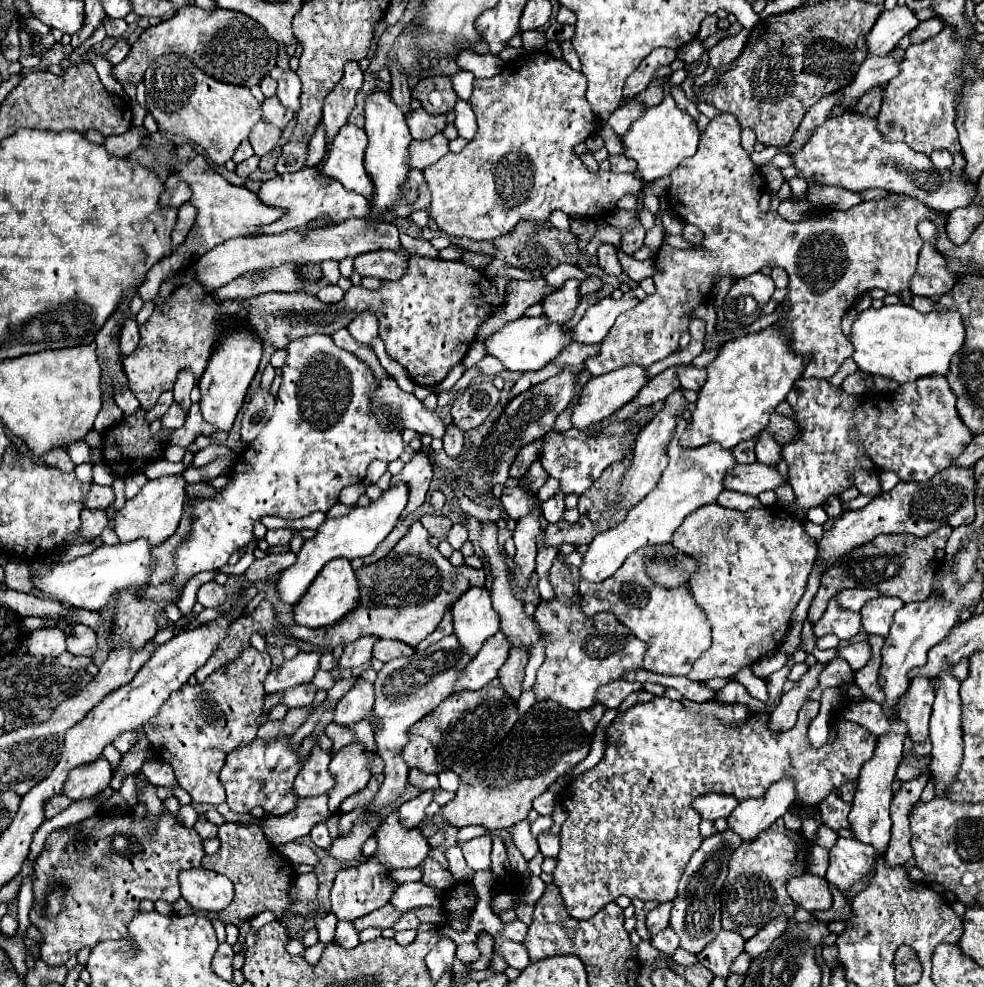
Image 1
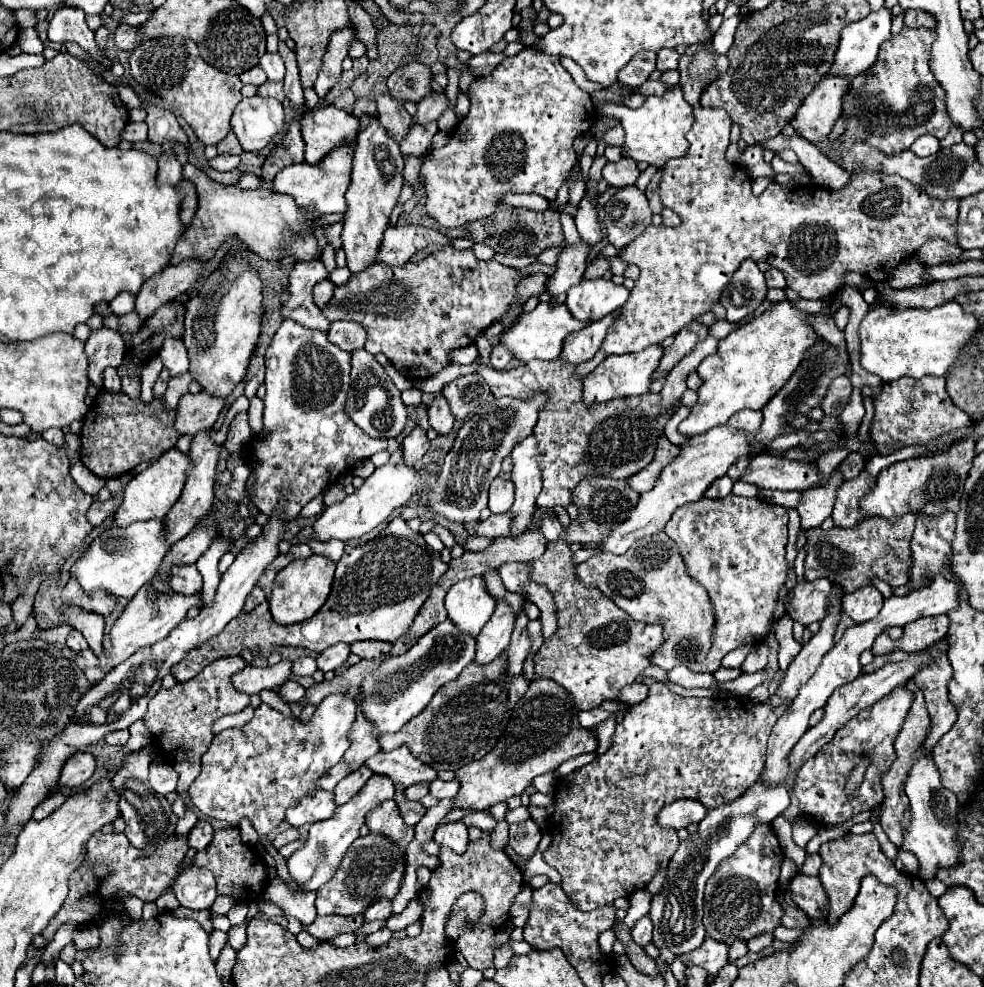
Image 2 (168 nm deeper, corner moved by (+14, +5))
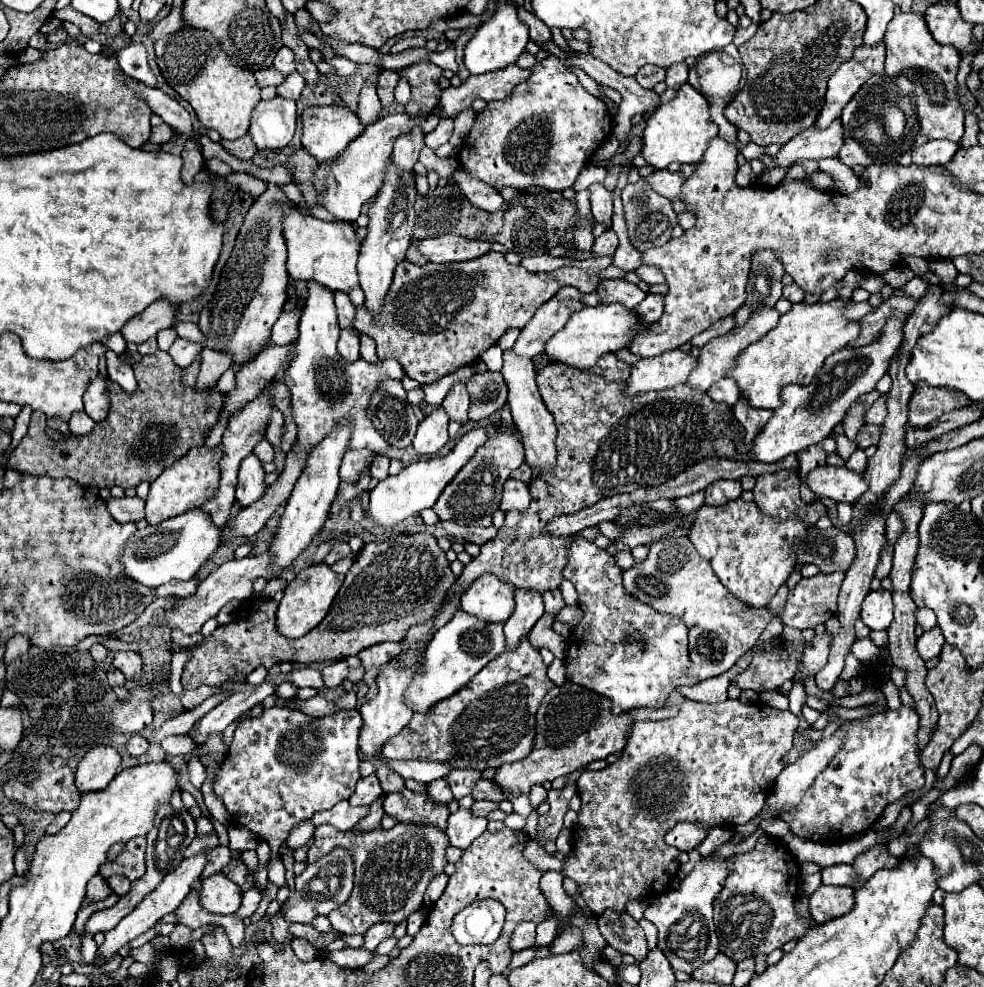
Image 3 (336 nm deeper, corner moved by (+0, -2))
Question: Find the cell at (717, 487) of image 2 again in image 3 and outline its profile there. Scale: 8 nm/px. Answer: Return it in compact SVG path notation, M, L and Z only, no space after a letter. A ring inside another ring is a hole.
M719 479L711 485L707 485L705 489L705 505L723 505L727 501L733 501L733 499L739 499L741 495L741 487L739 487L739 481L733 481L733 479Z

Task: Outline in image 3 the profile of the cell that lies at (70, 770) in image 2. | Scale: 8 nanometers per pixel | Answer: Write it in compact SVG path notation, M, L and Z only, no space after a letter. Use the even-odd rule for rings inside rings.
M97 745L85 753L75 771L75 785L81 793L101 791L117 775L121 755L109 745Z

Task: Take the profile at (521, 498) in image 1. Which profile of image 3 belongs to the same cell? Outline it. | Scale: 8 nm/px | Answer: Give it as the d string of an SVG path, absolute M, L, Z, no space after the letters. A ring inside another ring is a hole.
M509 479L509 481L505 483L505 489L503 489L503 499L501 499L499 509L501 509L501 511L511 511L511 509L525 511L525 509L529 507L529 501L531 501L529 487L527 487L523 481Z

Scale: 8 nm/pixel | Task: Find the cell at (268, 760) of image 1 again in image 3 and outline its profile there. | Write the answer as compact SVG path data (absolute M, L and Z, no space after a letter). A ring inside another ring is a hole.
M271 707L265 709L261 717L245 719L237 725L231 749L221 765L221 771L217 775L217 781L213 783L215 795L225 803L227 811L233 815L233 821L251 829L261 841L269 843L271 847L270 867L268 880L276 886L286 885L285 868L279 855L279 847L287 839L287 831L295 827L295 823L301 823L303 819L313 817L317 811L331 809L343 799L349 799L355 791L355 783L359 781L359 727L363 727L363 719L357 709L351 711L339 711L321 719L313 719L301 711L287 709L287 707ZM301 729L309 729L315 733L315 743L319 743L319 751L299 751L303 745L299 745L299 733Z

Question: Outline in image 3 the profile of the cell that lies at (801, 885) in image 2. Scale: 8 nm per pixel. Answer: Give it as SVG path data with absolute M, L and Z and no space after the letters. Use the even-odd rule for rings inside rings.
M821 885L809 897L809 913L815 923L825 923L835 917L841 917L853 909L853 889L851 887L833 887Z

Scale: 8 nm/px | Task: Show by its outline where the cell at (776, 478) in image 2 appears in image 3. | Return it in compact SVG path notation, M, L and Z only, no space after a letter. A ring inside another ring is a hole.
M823 465L807 475L807 485L815 495L825 495L833 501L855 503L865 491L867 481L863 475L849 471L847 467Z

